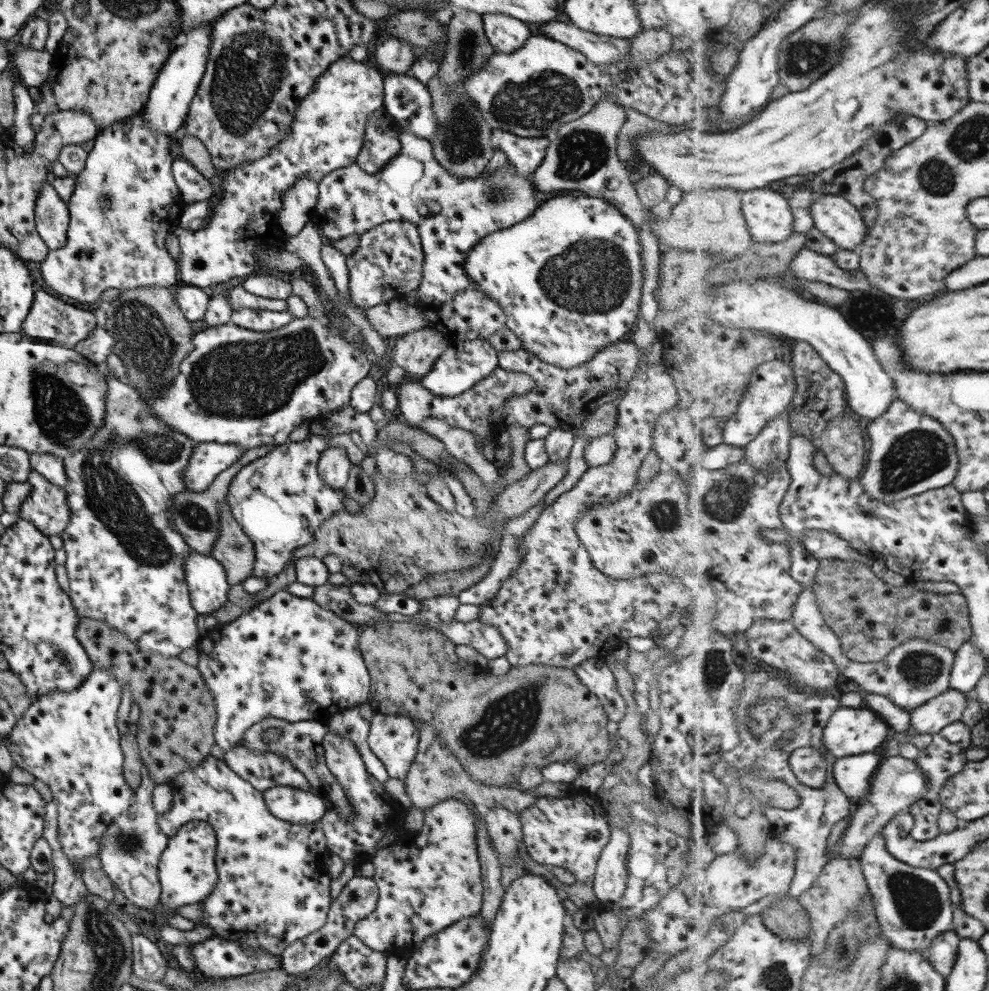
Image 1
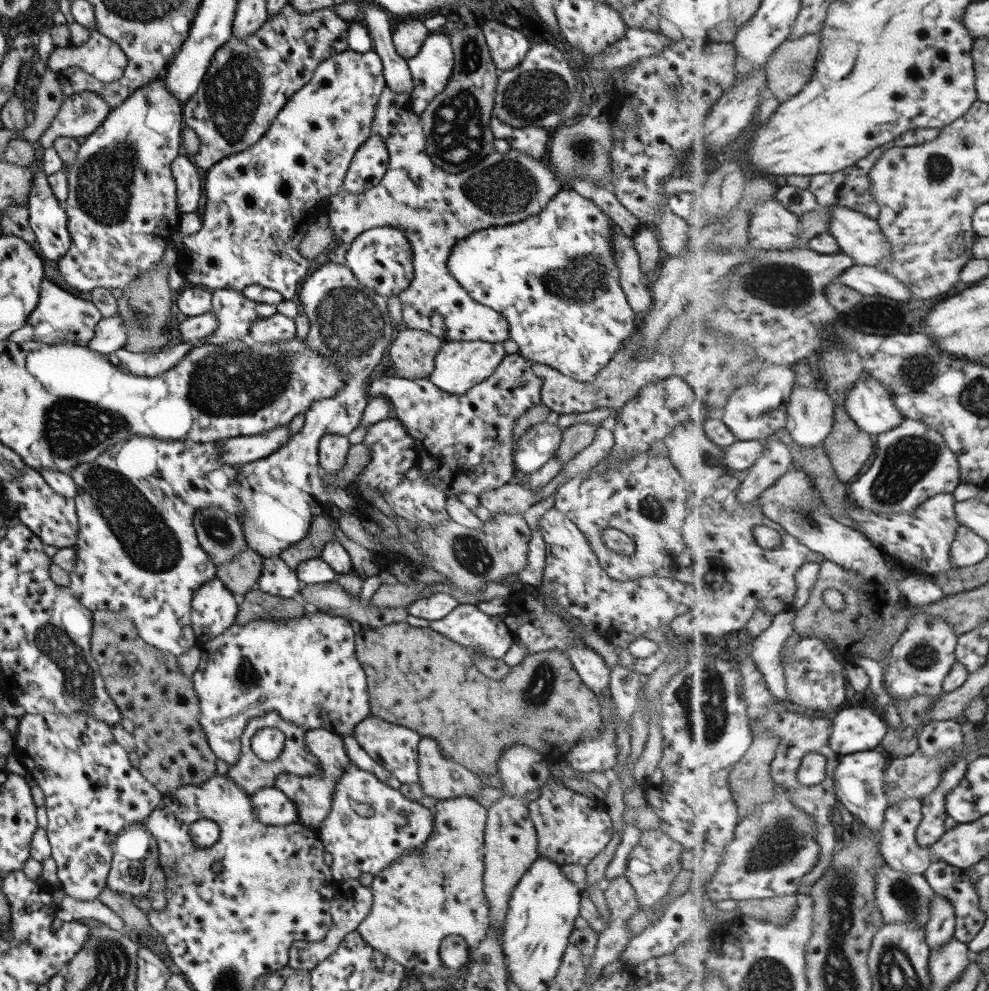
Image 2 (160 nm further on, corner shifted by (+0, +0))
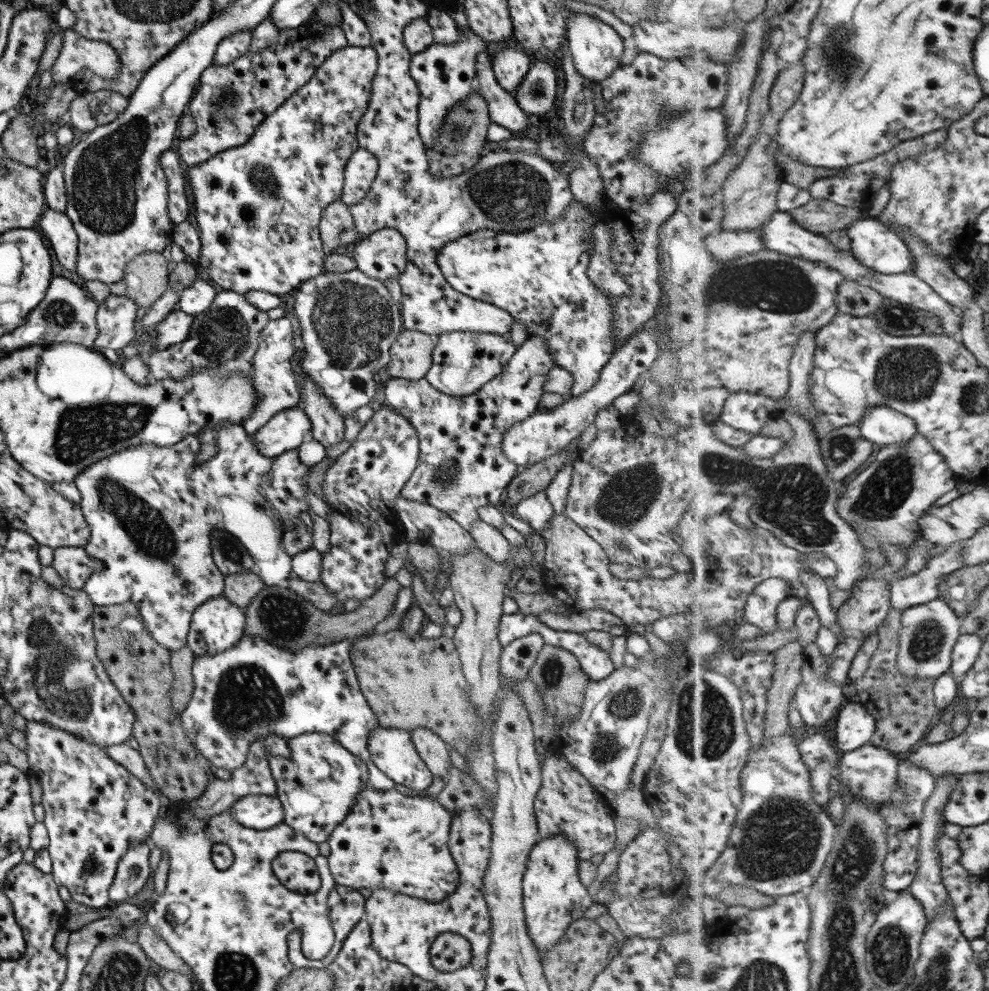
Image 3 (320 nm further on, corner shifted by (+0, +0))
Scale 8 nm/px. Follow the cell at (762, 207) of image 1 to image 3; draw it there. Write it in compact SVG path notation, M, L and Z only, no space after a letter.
M777 211L769 218L769 221L760 228L763 234L763 242L765 249L779 252L780 254L803 258L811 262L822 262L825 266L831 266L837 271L841 271L846 279L853 281L863 281L863 279L871 279L878 273L865 266L861 261L857 260L851 251L837 250L833 248L833 244L829 242L826 235L819 235L812 231L806 230L803 226L789 215L789 212Z

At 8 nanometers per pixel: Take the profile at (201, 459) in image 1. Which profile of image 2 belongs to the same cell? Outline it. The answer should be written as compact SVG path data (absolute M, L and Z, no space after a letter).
M288 425L278 426L263 434L227 438L218 448L218 459L222 463L242 465L265 458L286 443Z

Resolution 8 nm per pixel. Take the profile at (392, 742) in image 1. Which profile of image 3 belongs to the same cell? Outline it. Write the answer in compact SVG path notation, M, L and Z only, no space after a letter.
M377 726L367 735L367 740L371 763L395 784L401 784L415 792L423 792L431 784L434 776L429 773L417 755L414 744L411 742L410 732Z

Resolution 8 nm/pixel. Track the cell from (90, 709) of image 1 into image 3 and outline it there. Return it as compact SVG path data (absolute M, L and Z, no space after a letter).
M26 721L23 736L29 764L27 773L37 777L42 788L40 804L44 810L42 824L48 836L46 851L52 862L50 873L58 885L67 888L73 902L91 909L101 908L108 900L108 888L119 859L130 846L147 842L159 812L159 799L123 766L110 760L101 750L102 746L85 742L56 727L29 721Z

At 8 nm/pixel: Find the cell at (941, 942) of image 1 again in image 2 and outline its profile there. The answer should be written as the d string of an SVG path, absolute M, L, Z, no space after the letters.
M936 894L930 909L926 933L929 946L933 950L950 943L948 940L956 933L956 912L951 901L940 897L939 894Z

